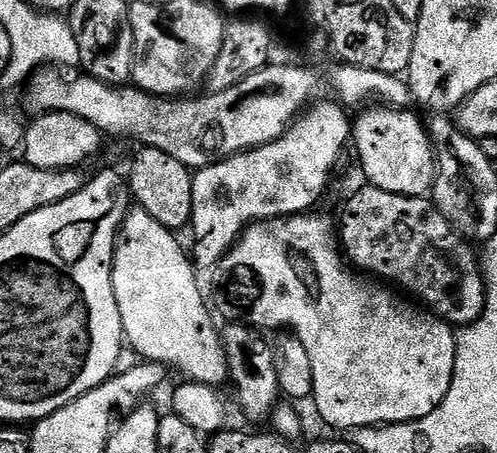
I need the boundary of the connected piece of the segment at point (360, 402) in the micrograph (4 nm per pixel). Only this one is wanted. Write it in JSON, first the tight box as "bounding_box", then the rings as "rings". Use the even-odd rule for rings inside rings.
{"bounding_box":[217,214,456,433],"rings":[[[315,214],[288,215],[286,219],[268,219],[262,223],[253,223],[240,235],[239,240],[231,246],[231,250],[227,252],[227,256],[221,260],[217,268],[220,313],[227,321],[245,323],[256,329],[279,327],[275,329],[286,329],[290,334],[296,335],[301,345],[305,345],[305,350],[309,352],[309,361],[313,361],[313,389],[315,390],[313,404],[315,403],[316,409],[319,410],[320,417],[329,426],[336,427],[339,431],[351,433],[360,427],[381,427],[388,423],[408,423],[417,421],[421,417],[429,417],[429,413],[433,413],[433,409],[437,409],[437,405],[445,401],[445,393],[449,393],[449,385],[453,385],[456,332],[452,324],[446,323],[444,319],[431,314],[422,306],[410,307],[406,303],[408,302],[406,298],[395,300],[396,292],[390,286],[374,278],[363,278],[356,274],[341,250],[341,240],[333,219],[327,215]]]}

